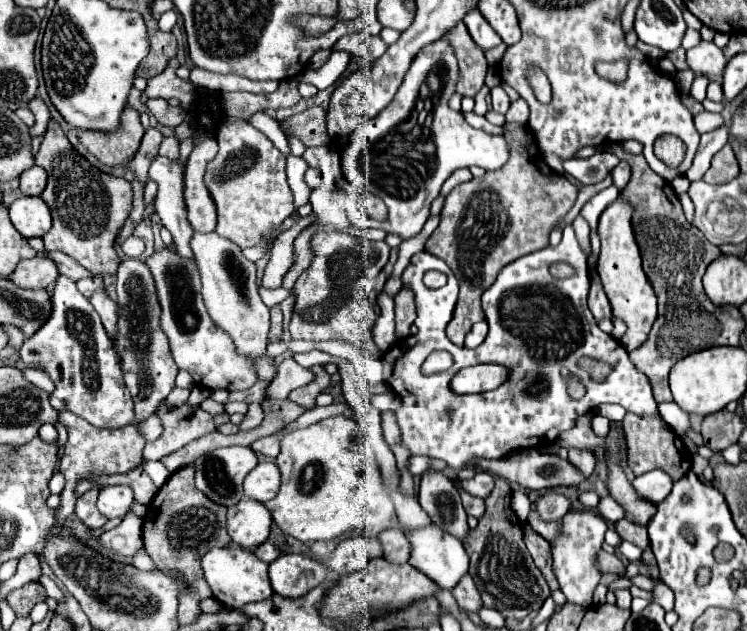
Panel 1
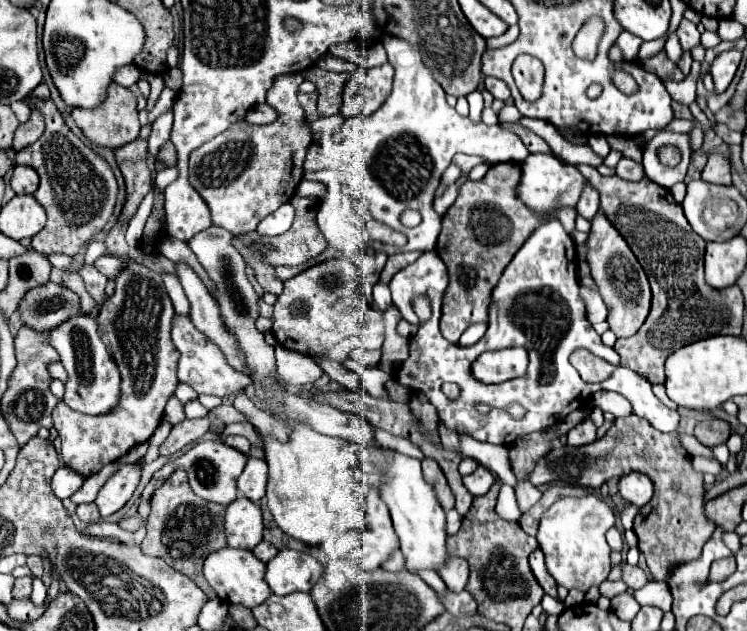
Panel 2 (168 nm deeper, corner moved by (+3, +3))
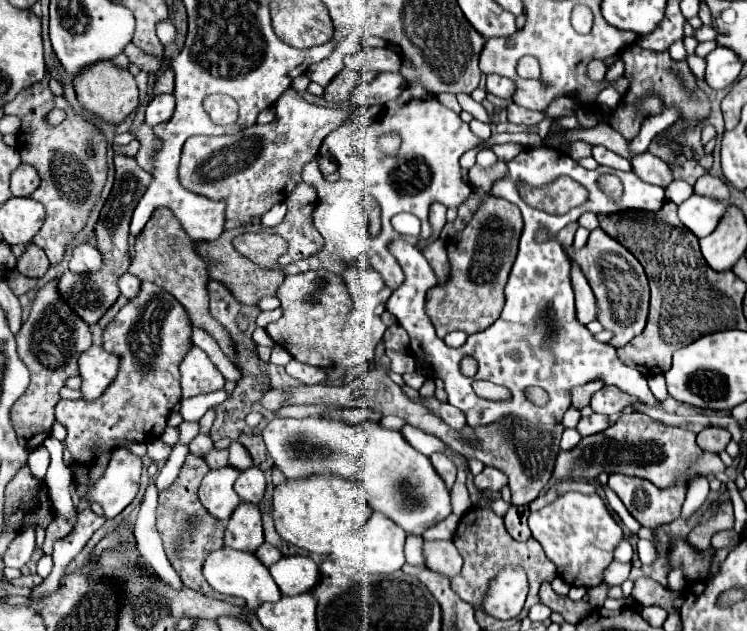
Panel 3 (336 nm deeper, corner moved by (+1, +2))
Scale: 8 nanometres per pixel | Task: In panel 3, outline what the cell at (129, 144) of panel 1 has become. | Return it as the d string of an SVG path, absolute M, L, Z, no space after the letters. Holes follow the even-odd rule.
M97 62L85 68L75 80L75 94L83 110L91 112L93 116L113 126L119 126L131 112L137 110L137 104L139 104L139 90L137 90L137 84L131 72L115 68L111 62Z

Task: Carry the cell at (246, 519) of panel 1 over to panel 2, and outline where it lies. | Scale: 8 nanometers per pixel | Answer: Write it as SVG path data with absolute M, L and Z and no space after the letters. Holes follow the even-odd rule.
M237 497L225 513L227 545L235 549L253 549L263 539L263 519L257 503Z

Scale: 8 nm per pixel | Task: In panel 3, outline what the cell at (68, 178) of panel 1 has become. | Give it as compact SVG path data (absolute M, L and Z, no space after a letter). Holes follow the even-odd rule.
M49 78L33 84L33 88L29 86L21 90L17 98L3 110L5 114L15 114L21 118L21 130L17 134L21 162L35 166L41 176L41 186L31 194L31 198L45 206L47 218L43 222L43 228L31 242L45 250L51 264L59 264L63 260L65 248L85 228L93 206L101 198L101 190L107 182L107 142L93 124L85 122L73 112L63 96L53 96L47 82ZM53 108L61 108L67 112L65 120L55 128L45 124L45 114ZM89 150L93 150L93 154L89 154Z

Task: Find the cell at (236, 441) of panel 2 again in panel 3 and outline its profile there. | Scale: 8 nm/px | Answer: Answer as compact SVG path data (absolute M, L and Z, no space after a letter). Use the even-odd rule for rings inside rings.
M231 442L231 446L229 446L229 464L233 464L239 470L245 470L245 468L253 466L253 458L249 456L249 452L245 452L245 446L241 446L237 442Z

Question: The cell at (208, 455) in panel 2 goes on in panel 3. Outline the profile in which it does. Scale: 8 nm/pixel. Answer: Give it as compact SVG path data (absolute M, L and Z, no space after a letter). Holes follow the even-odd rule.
M223 466L209 470L199 486L201 504L219 520L229 520L233 510L239 506L241 498L233 490L239 470L233 466Z

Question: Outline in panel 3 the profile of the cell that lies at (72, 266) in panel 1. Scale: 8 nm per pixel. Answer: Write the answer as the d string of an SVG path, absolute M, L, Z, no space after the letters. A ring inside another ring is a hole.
M125 272L119 276L119 290L125 298L129 298L129 296L133 298L139 292L139 284L141 284L141 280L137 280L137 276L133 276L131 272Z

